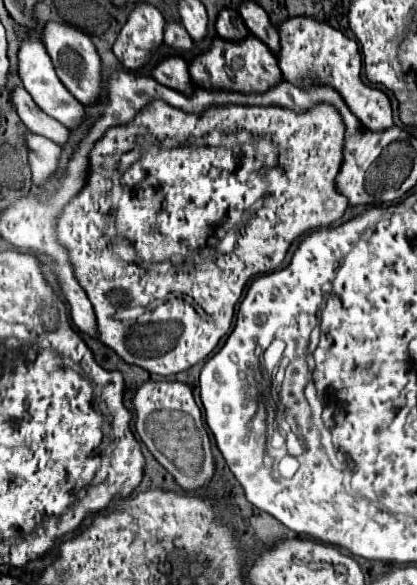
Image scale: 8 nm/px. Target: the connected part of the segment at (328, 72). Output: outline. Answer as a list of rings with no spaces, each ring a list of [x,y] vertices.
[[[290,18],[280,28],[282,50],[278,54],[278,64],[288,82],[324,82],[342,94],[344,102],[360,118],[362,126],[368,130],[388,130],[392,126],[392,108],[386,94],[378,88],[370,88],[362,82],[362,58],[358,54],[358,44],[346,38],[342,32],[328,24],[320,24],[312,18]]]

